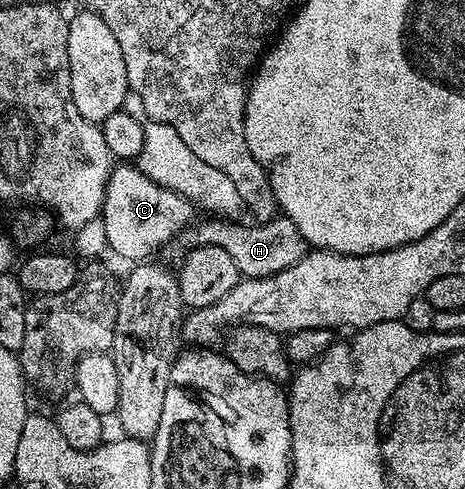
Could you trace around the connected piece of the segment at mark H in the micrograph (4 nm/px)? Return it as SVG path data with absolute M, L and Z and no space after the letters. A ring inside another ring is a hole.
M275 217L266 223L255 222L254 227L245 227L238 221L211 219L202 223L194 231L193 242L200 247L219 247L236 261L236 269L242 279L267 279L300 261L306 256L308 244L306 238L285 217Z

